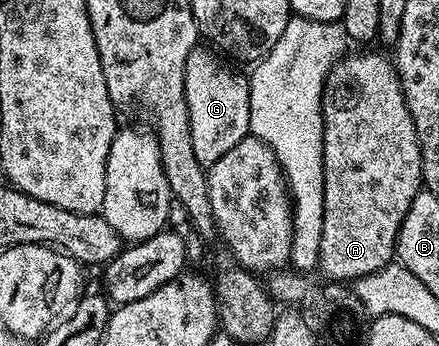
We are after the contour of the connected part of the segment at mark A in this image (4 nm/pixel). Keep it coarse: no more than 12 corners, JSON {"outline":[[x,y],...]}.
{"outline":[[389,55],[324,82],[318,268],[395,259],[422,147]]}

